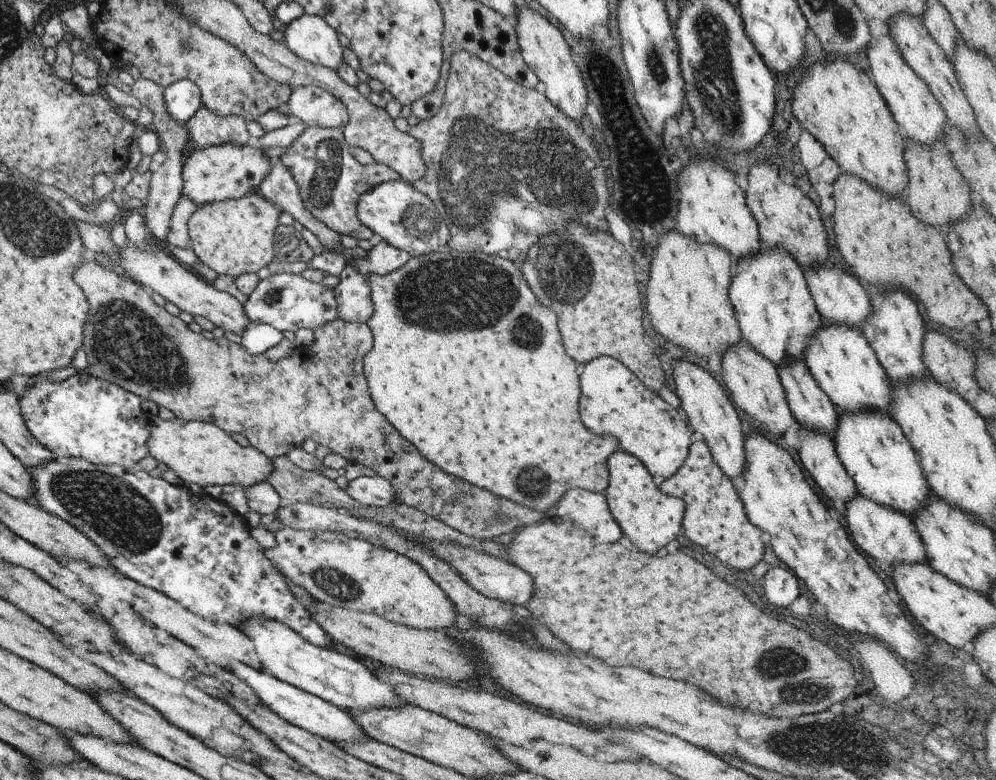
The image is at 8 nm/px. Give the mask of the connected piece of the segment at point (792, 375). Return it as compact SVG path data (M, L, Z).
M793 359L776 368L781 386L783 387L787 406L796 422L802 427L815 429L832 436L836 422L838 421L837 408L827 398L827 395L817 386L815 380L808 371L807 365L801 359Z

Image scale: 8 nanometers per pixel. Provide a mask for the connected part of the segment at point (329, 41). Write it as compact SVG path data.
M303 13L285 25L283 44L299 58L329 67L332 71L343 63L337 33L320 16Z

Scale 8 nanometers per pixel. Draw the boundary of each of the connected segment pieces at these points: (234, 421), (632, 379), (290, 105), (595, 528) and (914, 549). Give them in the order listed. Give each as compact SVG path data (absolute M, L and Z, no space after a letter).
M82 259L72 279L88 302L81 346L86 354L87 372L95 378L119 385L141 400L152 400L157 407L166 407L178 419L213 423L228 435L238 432L248 440L249 445L270 459L286 455L292 447L299 447L304 438L311 438L347 462L358 462L373 470L375 475L388 480L395 491L396 502L416 508L481 541L516 532L550 515L547 511L541 512L502 499L444 473L400 436L375 408L368 391L362 358L371 350L372 334L366 323L333 319L312 332L310 345L297 347L289 356L270 363L262 354L250 355L240 344L230 342L225 337L207 339L201 333L193 333L178 317L172 317L164 307L156 305L149 297L149 290L127 277L115 274L110 266L102 267L94 260L86 262Z
M601 355L579 366L578 413L585 428L592 433L609 435L615 438L618 448L634 456L648 470L651 476L669 478L683 464L689 445L691 444L690 426L679 418L679 414L671 408L655 391L650 391L628 368L607 355Z
M316 86L297 87L291 91L284 106L284 111L291 116L295 116L295 118L299 118L306 127L341 129L348 119L345 105L326 90L321 90Z
M570 488L562 494L551 511L561 519L579 525L590 537L599 542L615 542L622 534L611 516L604 493Z
M857 493L850 501L844 502L844 519L847 522L847 529L850 531L855 544L864 550L867 555L875 560L885 560L893 566L897 563L918 563L926 562L925 551L915 525L904 514L898 513L892 508L878 505L876 502L865 498Z

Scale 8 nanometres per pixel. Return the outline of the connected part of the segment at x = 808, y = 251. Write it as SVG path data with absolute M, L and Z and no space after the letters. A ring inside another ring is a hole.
M760 161L744 168L744 171L747 172L744 199L755 219L763 247L782 246L801 270L827 262L829 255L826 234L815 204L799 188L793 184L785 184L775 164Z

